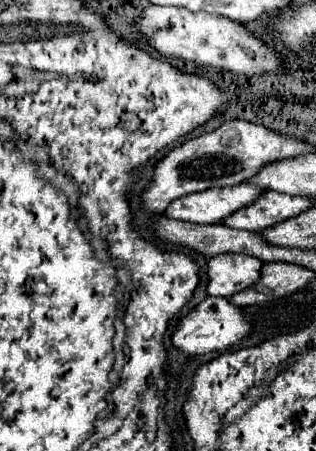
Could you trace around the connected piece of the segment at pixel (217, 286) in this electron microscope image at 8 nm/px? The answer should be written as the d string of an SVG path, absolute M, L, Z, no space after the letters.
M218 254L208 260L208 294L232 296L260 280L262 260L248 254Z

